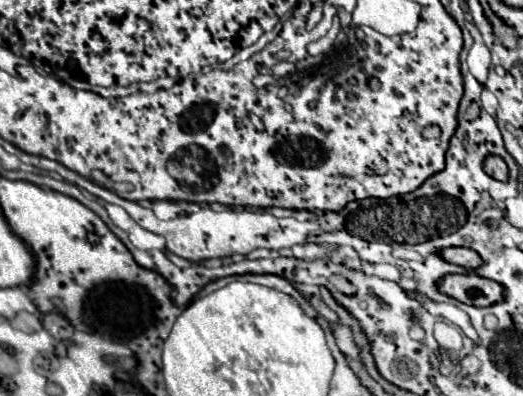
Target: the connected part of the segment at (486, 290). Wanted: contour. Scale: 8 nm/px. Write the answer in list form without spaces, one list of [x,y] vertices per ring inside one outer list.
[[[450,274],[440,282],[440,292],[472,306],[492,306],[504,300],[504,288],[478,274]]]

